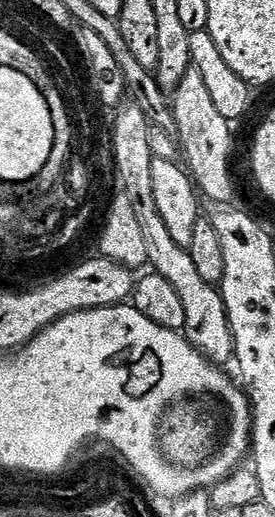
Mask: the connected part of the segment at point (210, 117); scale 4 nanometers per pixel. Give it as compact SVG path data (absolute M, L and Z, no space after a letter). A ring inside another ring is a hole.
M189 67L179 86L172 92L171 109L179 143L184 144L188 172L199 193L218 204L228 204L233 196L232 178L230 176L230 152L232 150L231 123L216 109L216 104L205 87L198 69Z

